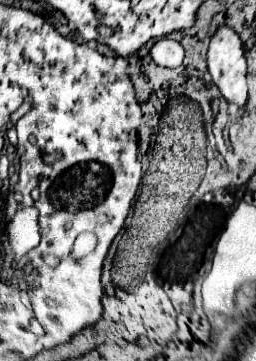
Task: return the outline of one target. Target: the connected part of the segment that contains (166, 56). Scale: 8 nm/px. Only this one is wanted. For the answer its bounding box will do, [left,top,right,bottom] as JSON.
[151,38,183,68]

